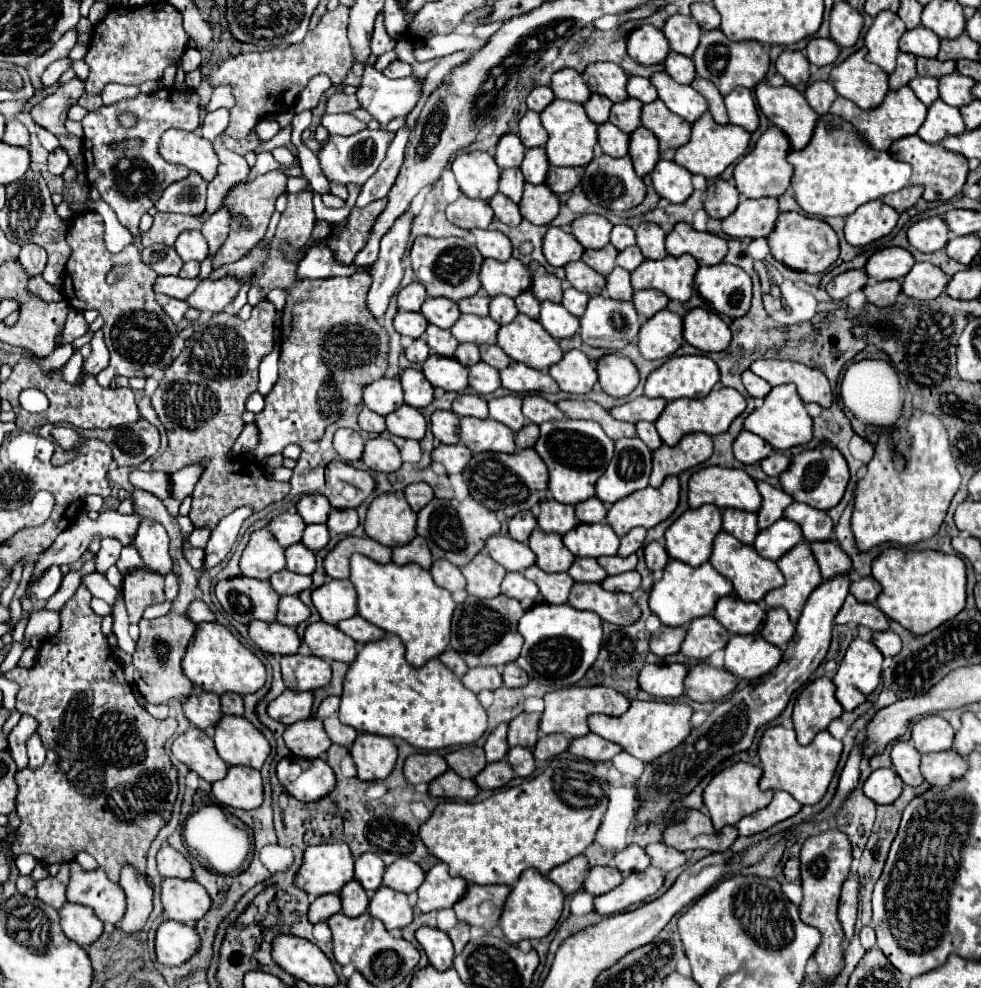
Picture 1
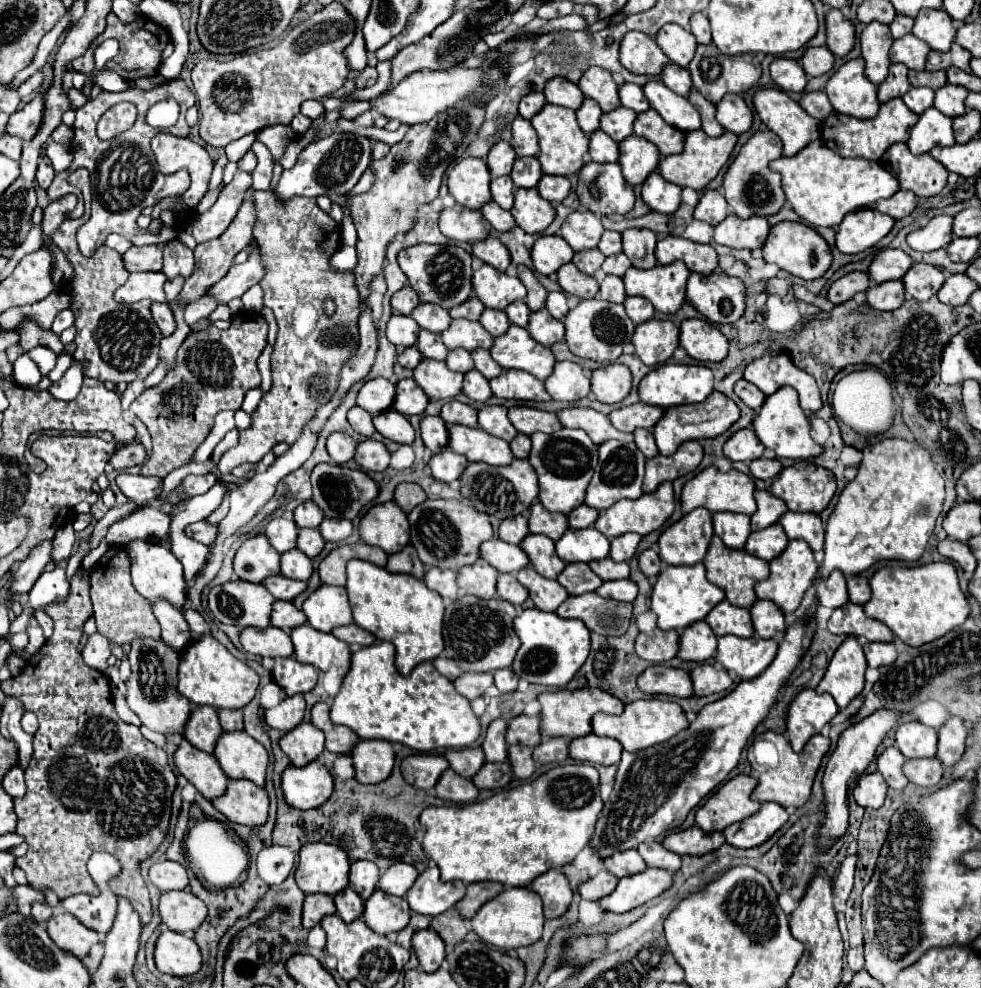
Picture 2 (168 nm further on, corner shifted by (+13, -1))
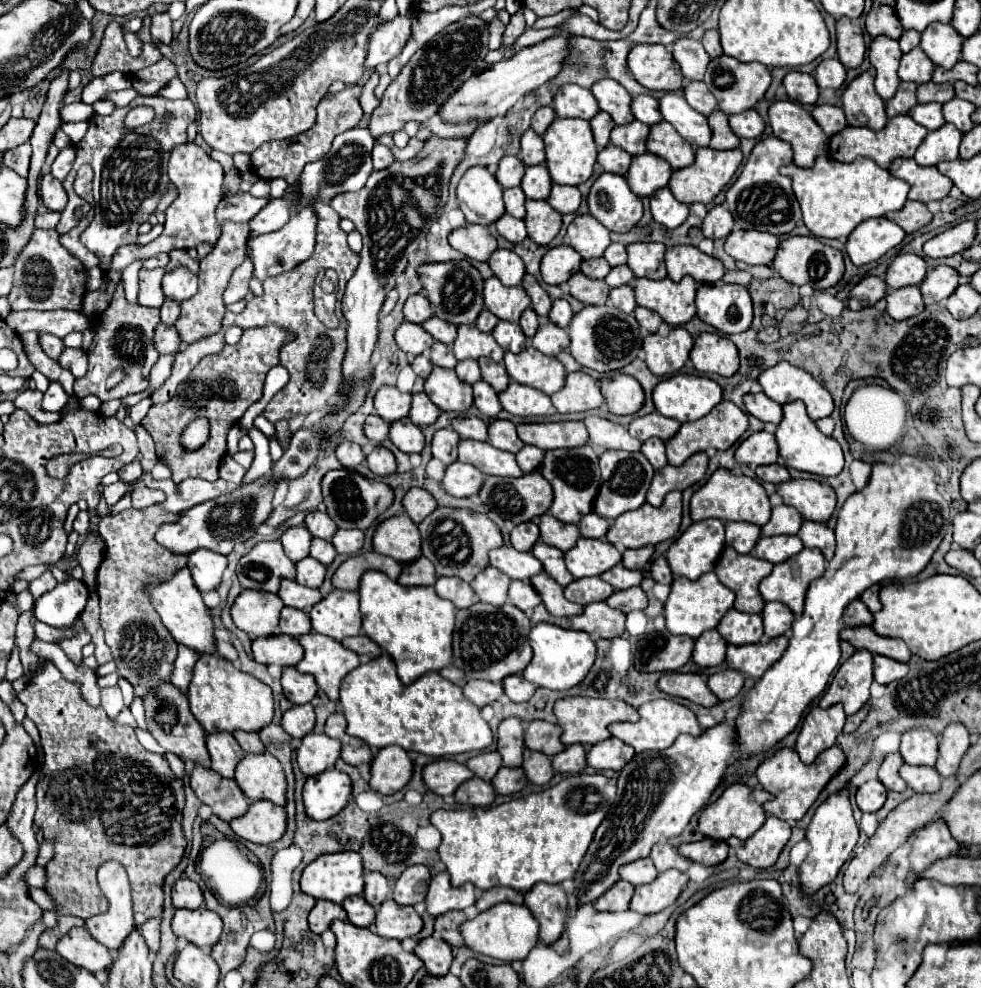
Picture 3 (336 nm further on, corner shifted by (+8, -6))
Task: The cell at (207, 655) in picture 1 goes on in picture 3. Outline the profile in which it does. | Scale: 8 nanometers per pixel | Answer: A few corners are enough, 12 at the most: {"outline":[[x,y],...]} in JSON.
{"outline":[[219,655],[199,657],[191,713],[207,733],[259,733],[271,689]]}

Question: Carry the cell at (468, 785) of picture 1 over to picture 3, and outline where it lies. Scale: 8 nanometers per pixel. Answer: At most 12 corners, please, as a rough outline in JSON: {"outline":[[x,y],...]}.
{"outline":[[473,777],[455,791],[457,803],[487,807],[495,791]]}

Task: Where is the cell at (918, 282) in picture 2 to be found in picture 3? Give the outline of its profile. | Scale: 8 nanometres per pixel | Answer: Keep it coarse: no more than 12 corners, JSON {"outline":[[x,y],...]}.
{"outline":[[939,265],[921,285],[927,303],[947,299],[959,287],[959,273]]}

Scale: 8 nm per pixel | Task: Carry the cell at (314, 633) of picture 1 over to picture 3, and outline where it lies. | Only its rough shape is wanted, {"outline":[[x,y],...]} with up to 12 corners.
{"outline":[[307,633],[299,673],[315,677],[331,701],[359,667],[359,655],[339,641]]}

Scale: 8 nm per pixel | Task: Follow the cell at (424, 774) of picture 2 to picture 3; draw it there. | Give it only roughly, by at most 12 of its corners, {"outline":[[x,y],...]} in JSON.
{"outline":[[453,759],[423,769],[425,785],[437,795],[453,795],[473,773]]}

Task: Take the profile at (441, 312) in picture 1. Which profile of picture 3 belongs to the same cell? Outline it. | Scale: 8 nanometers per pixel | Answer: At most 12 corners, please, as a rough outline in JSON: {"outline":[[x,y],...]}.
{"outline":[[427,319],[423,329],[437,341],[451,345],[457,327],[439,319]]}

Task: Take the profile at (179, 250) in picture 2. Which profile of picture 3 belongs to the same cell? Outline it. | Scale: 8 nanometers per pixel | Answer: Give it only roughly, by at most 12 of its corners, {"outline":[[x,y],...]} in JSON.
{"outline":[[179,267],[163,277],[167,301],[183,303],[197,293],[197,275]]}

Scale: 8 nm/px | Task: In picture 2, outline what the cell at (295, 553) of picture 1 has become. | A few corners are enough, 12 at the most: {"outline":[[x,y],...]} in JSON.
{"outline":[[298,548],[280,556],[280,574],[308,580],[312,560]]}

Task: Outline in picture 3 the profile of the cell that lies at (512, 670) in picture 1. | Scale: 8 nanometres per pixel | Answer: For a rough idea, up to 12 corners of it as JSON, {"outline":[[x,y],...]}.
{"outline":[[521,675],[503,679],[511,701],[529,701],[537,687]]}

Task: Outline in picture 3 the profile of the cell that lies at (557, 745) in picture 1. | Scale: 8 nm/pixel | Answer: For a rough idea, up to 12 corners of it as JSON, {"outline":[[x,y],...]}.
{"outline":[[569,745],[553,755],[559,773],[581,773],[587,767],[583,745]]}

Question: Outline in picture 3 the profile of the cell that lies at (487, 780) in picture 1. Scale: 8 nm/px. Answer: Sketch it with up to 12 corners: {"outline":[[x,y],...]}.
{"outline":[[501,767],[491,783],[511,795],[525,787],[521,767]]}

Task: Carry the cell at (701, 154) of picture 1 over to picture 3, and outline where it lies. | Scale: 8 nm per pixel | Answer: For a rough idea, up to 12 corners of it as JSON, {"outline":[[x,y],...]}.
{"outline":[[697,149],[673,171],[675,199],[707,205],[731,181],[741,149]]}

